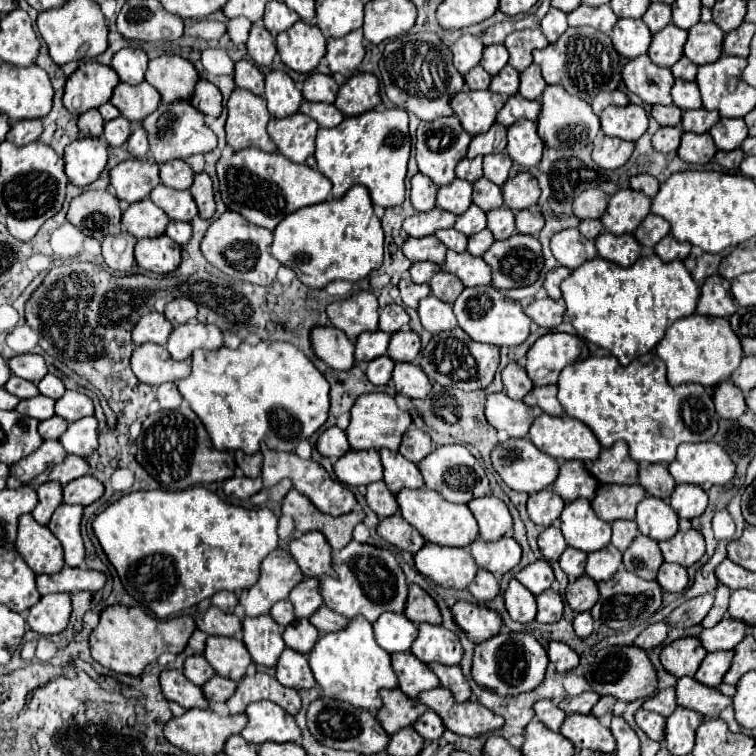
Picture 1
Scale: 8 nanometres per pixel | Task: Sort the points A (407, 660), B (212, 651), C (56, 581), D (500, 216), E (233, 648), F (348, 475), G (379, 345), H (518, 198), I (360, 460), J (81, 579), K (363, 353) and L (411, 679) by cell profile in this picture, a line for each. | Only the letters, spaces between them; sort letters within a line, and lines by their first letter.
A L
B E
C J
D
F I
G K
H

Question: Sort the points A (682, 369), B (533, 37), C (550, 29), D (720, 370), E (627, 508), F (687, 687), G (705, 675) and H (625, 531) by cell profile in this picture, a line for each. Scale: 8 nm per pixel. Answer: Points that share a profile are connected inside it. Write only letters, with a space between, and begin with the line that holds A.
A D
B
C
E
F
G
H

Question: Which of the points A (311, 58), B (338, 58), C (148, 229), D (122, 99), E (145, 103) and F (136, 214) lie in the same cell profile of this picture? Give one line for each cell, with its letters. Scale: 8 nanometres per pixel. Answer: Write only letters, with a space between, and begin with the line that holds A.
A
B
C F
D E

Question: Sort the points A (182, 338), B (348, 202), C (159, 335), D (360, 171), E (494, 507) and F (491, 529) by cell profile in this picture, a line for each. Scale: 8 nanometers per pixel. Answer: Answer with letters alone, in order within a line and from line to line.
A
B
C
D
E F

